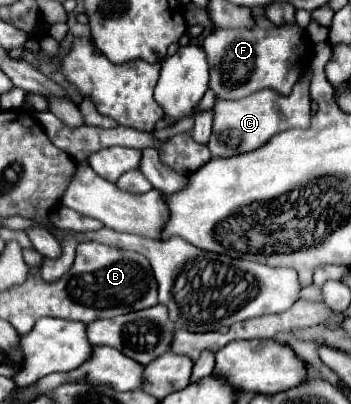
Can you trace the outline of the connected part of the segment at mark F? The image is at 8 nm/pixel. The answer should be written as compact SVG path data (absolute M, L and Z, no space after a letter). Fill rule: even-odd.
M256 16L252 28L214 28L204 38L202 48L210 64L210 90L218 98L226 98L226 100L238 100L262 88L272 88L284 96L290 94L292 86L298 82L298 78L306 68L304 58L308 56L308 42L304 38L304 30L298 24L276 26L266 16Z

